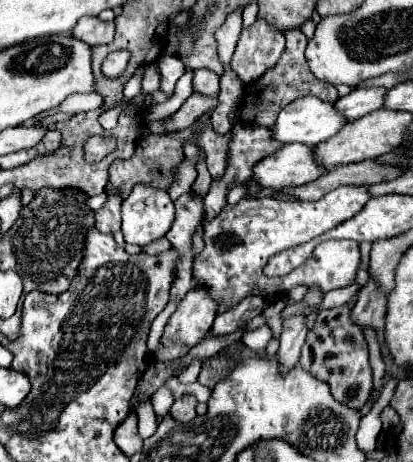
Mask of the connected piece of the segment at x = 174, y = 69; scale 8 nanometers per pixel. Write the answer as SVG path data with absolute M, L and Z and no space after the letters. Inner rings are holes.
M162 56L159 59L159 69L161 73L160 89L170 97L174 92L176 82L184 74L185 67L175 56Z

